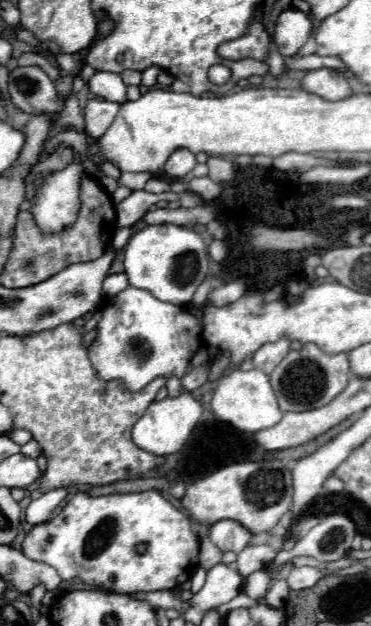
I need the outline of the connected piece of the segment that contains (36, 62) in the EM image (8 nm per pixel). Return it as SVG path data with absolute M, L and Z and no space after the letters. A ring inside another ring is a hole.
M25 52L25 54L19 56L17 62L19 62L19 66L39 66L39 68L43 68L43 72L47 72L47 76L49 76L53 82L61 76L59 68L55 68L41 52Z

